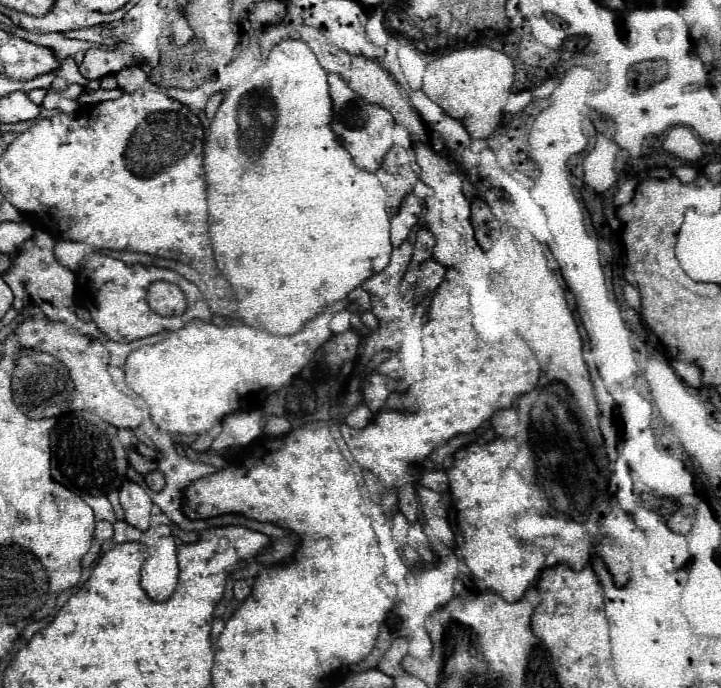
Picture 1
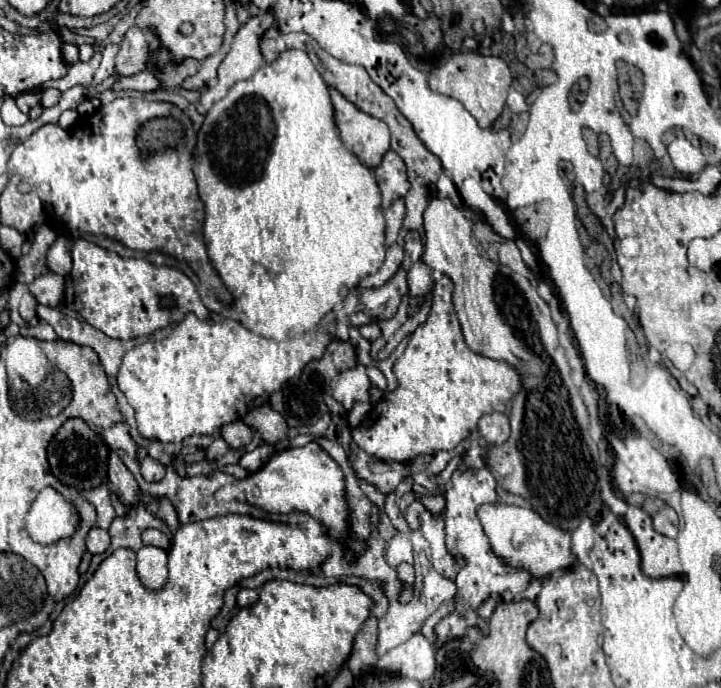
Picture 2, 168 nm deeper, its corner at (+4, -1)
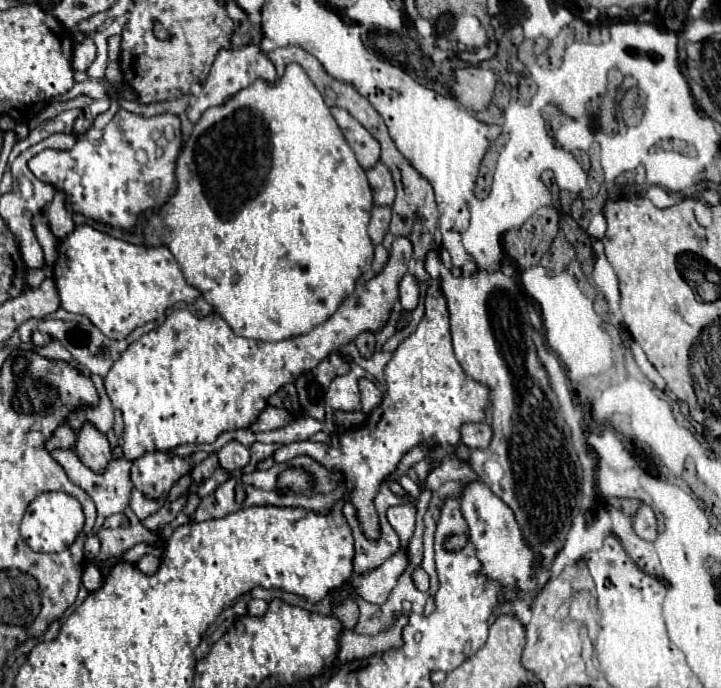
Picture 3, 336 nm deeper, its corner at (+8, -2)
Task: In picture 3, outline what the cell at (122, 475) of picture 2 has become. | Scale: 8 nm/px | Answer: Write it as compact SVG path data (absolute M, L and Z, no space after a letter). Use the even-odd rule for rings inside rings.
M84 425L78 433L76 441L76 453L80 461L90 467L94 473L104 473L108 463L112 461L112 447L98 429L92 425Z

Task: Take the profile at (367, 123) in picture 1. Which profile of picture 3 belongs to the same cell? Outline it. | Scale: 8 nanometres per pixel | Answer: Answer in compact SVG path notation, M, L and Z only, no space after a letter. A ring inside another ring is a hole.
M332 107L330 111L332 111L342 135L346 137L348 145L356 153L358 163L364 169L370 169L372 165L376 165L380 161L380 143L370 135L370 131L364 125L360 125L346 109Z

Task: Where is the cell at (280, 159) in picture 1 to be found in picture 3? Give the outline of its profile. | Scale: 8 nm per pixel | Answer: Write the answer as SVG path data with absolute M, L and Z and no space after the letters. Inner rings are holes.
M290 63L284 75L278 77L274 83L256 79L252 85L228 97L222 105L210 107L194 125L194 131L188 137L188 145L184 143L184 149L178 157L176 179L178 179L176 193L160 209L160 213L148 217L148 223L144 227L144 245L146 247L160 247L160 243L166 245L176 257L180 269L184 271L188 285L200 291L200 295L224 317L224 321L232 327L236 335L258 341L282 341L296 335L304 335L312 331L316 325L324 323L328 317L332 317L340 307L340 303L354 293L356 279L362 273L366 273L366 267L368 269L372 267L374 245L368 237L368 223L374 201L372 201L372 189L366 179L366 171L360 167L350 145L344 141L344 135L340 133L340 127L336 125L320 91L298 63Z

